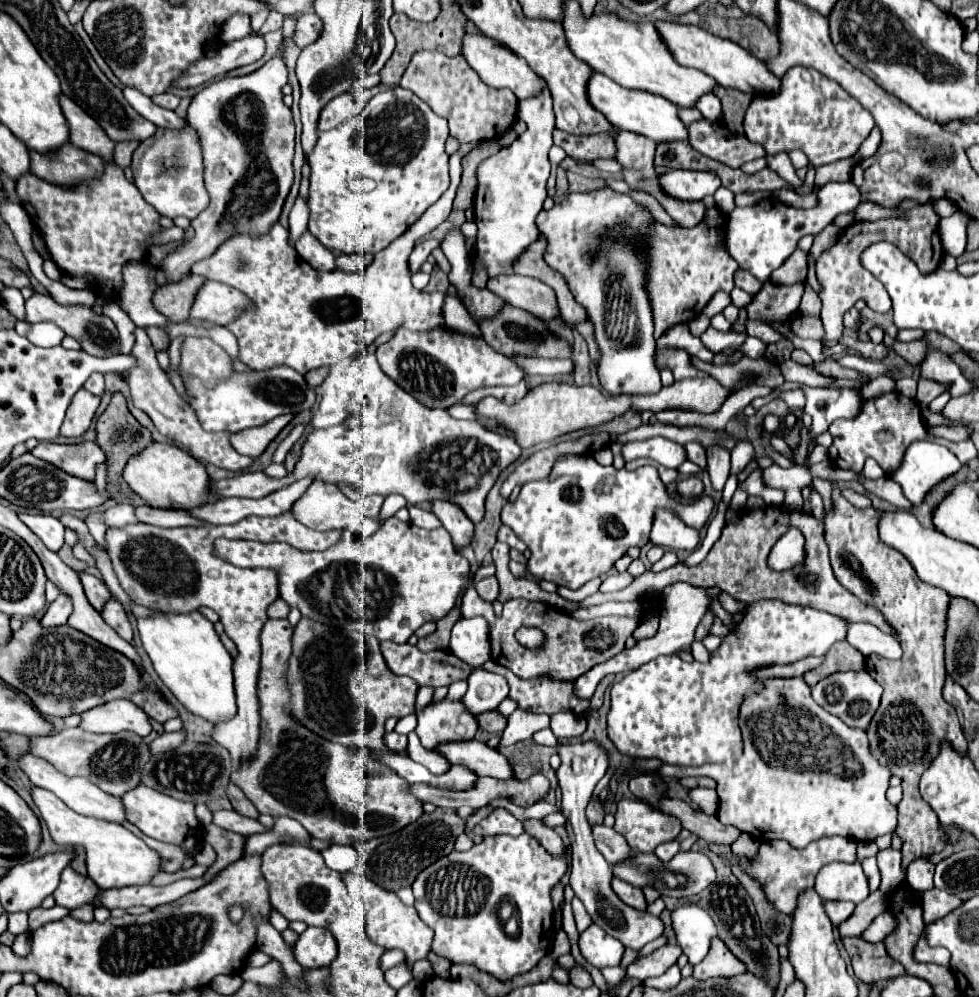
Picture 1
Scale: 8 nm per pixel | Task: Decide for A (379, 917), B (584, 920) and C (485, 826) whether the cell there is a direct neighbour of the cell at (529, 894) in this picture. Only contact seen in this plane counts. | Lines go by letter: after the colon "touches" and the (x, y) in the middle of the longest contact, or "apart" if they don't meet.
A: touches (426, 925)
B: apart
C: touches (505, 834)

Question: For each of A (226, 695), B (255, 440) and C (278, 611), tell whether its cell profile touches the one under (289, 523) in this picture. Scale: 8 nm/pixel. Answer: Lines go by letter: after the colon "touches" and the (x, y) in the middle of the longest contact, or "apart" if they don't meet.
A: touches (235, 696)
B: apart
C: touches (270, 606)

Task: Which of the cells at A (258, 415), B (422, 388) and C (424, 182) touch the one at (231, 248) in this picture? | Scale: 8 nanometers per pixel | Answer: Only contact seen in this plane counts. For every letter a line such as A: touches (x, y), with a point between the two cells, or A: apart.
A: touches (280, 366)
B: touches (421, 330)
C: touches (424, 210)

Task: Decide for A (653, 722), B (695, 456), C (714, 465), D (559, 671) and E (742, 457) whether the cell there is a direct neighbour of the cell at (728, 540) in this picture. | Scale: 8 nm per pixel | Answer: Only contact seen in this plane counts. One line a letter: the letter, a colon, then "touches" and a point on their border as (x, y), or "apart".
A: touches (801, 605)
B: apart
C: apart
D: touches (539, 601)
E: apart

